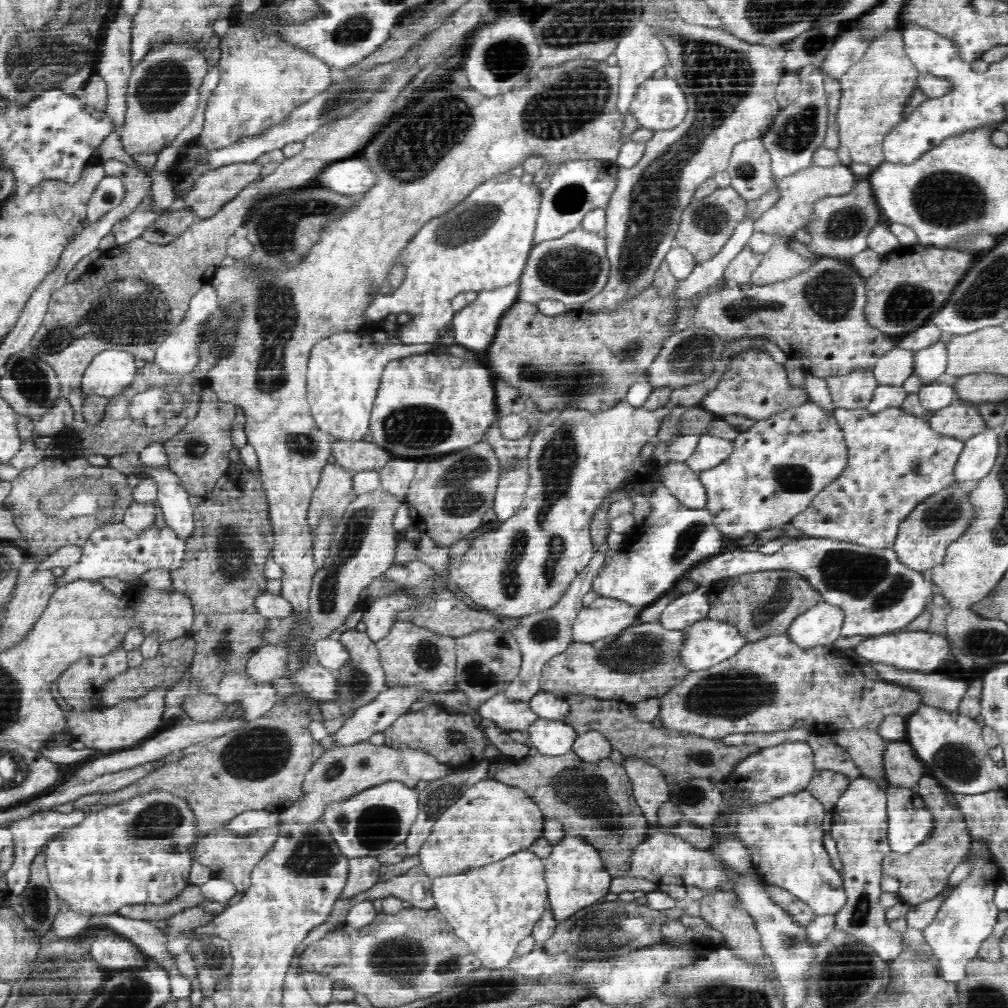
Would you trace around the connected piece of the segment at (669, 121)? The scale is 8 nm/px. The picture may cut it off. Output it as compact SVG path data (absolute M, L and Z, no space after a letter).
M674 76L644 80L634 94L630 112L634 118L653 131L677 127L686 116L687 96Z

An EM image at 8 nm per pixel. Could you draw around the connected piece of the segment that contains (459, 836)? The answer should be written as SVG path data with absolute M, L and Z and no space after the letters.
M480 780L472 784L462 798L458 798L446 812L436 820L432 832L426 842L422 844L418 856L420 865L430 879L445 875L456 875L472 868L480 868L486 864L494 864L498 860L504 860L512 856L520 849L530 848L535 840L543 836L545 818L540 807L523 790L504 784L499 780Z

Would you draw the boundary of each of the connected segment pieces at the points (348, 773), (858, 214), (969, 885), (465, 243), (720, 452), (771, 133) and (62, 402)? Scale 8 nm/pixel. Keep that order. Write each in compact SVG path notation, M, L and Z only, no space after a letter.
M362 740L362 742L352 744L352 746L334 745L333 748L324 749L323 755L315 761L312 768L306 773L303 782L303 798L298 799L296 803L284 812L279 813L278 818L280 823L316 824L318 820L322 821L322 814L328 808L328 804L346 800L353 793L362 792L366 788L372 788L373 785L384 784L385 781L398 781L414 789L420 780L432 782L452 772L467 771L472 767L475 767L475 765L451 766L441 764L436 760L436 757L424 752L422 748L416 748L416 750L411 748L390 748L385 744L380 746L371 744L369 740Z
M863 178L849 193L830 196L814 204L810 223L806 226L811 236L810 242L805 244L806 248L817 257L834 256L850 261L856 254L868 249L868 234L878 224L878 220L880 209L868 179Z
M973 839L969 848L972 869L953 889L953 892L944 900L936 919L923 930L926 943L931 947L934 958L938 961L944 980L958 982L964 980L968 962L976 958L980 946L992 934L1000 910L995 906L997 885L1004 880L1000 868L995 867L990 849L986 843Z
M502 172L477 185L469 192L468 198L452 208L448 214L430 220L414 238L408 242L408 248L400 254L400 264L406 266L406 278L395 289L393 294L384 292L384 296L376 296L370 308L364 312L364 320L382 322L388 314L410 312L412 322L400 328L400 340L404 344L440 344L439 330L451 323L451 302L456 295L463 292L492 290L507 287L520 280L530 250L536 245L532 243L541 194L530 183L520 182L510 172Z
M702 435L696 450L686 460L689 469L697 475L723 464L732 454L734 444L716 436Z
M817 68L802 79L799 96L792 104L780 110L772 126L762 137L762 144L771 158L772 178L777 182L812 165L816 149L824 144L826 130L828 130L828 99L823 85L823 72Z
M61 397L48 414L43 415L41 420L33 422L35 425L33 438L60 435L66 428L73 428L74 419L72 406L68 400Z

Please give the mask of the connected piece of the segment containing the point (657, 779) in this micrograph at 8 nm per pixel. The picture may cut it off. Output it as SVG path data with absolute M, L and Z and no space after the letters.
M619 758L630 782L637 805L649 822L649 834L660 828L657 810L671 796L671 785L656 766L650 766L641 758Z

